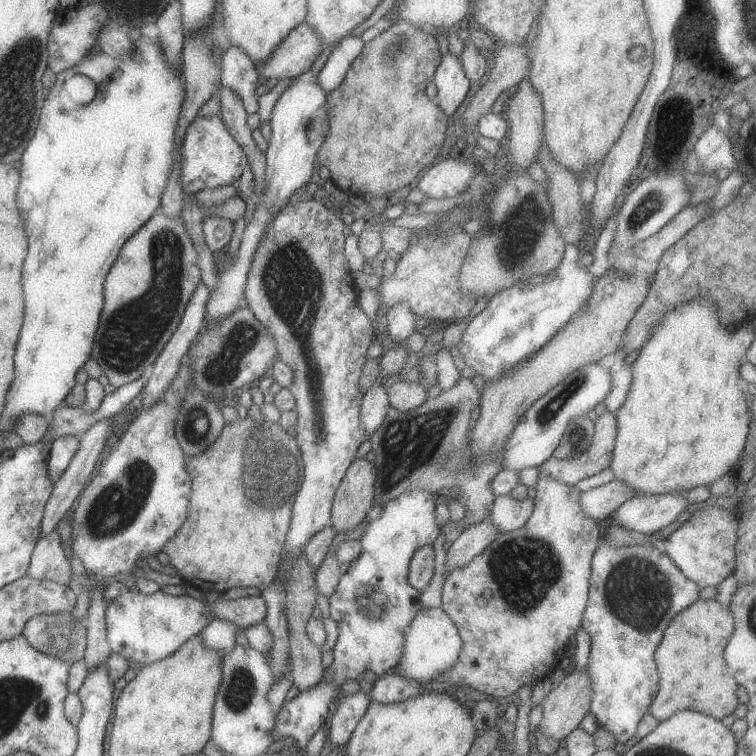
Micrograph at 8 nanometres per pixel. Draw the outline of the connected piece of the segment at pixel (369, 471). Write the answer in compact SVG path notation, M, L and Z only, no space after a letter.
M358 456L348 467L331 510L332 525L338 531L347 531L364 520L375 504L377 466L374 460Z

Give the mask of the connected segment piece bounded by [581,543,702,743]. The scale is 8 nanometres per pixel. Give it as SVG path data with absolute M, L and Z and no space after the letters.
M600 543L591 560L589 579L589 599L581 625L591 636L592 642L587 664L593 686L591 713L596 716L600 727L608 729L617 742L624 743L636 734L638 722L649 712L649 706L656 698L659 678L654 652L664 632L677 614L700 599L702 588L690 580L662 548L651 544L616 548Z

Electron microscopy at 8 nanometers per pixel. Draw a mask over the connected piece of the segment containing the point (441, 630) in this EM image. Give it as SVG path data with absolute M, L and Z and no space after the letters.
M442 607L422 609L406 631L403 655L397 665L400 667L398 675L426 684L447 671L458 660L462 645L458 627Z

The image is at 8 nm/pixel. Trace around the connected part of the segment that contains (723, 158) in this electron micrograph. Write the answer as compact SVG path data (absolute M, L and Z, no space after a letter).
M712 124L694 142L693 150L704 166L704 173L712 174L716 169L724 167L731 173L737 169L737 161L731 145L732 136Z

